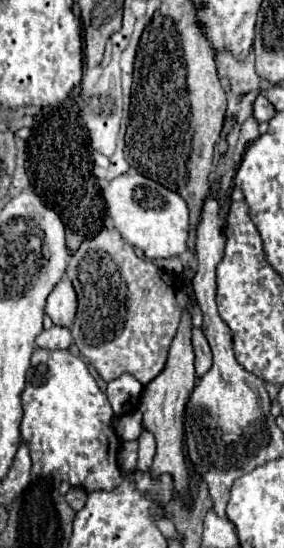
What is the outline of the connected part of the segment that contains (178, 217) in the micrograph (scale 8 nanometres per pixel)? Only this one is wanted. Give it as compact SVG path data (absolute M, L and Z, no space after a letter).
M135 169L113 179L103 189L107 213L127 243L141 249L147 259L179 257L187 251L189 209L185 199L167 187L143 177Z

